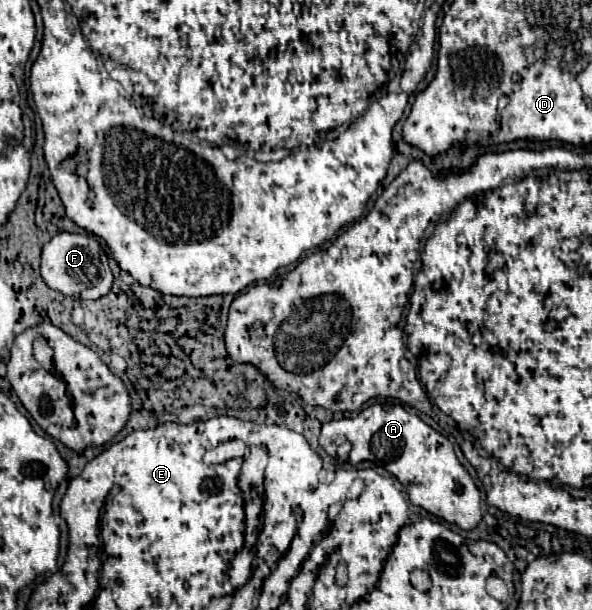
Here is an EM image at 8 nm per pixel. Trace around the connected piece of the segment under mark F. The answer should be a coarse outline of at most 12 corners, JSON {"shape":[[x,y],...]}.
{"shape":[[61,232],[43,246],[49,288],[81,300],[109,294],[95,236]]}

